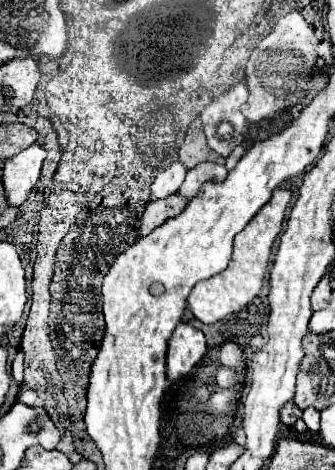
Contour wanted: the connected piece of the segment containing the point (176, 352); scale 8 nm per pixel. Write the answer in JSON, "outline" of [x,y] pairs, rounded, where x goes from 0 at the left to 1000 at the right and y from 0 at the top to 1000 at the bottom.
{"outline":[[[531,689],[507,728],[501,728],[501,813],[525,817],[537,804],[549,804],[615,753],[615,719],[597,702],[585,702],[567,689]]]}

